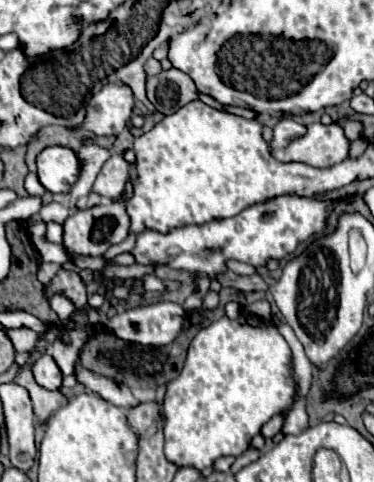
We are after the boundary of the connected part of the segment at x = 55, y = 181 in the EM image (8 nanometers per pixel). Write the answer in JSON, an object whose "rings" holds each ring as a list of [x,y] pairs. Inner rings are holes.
{"rings":[[[62,144],[48,146],[38,154],[38,178],[50,192],[68,192],[80,176],[78,154]]]}

